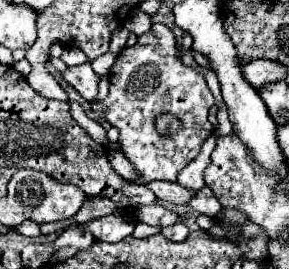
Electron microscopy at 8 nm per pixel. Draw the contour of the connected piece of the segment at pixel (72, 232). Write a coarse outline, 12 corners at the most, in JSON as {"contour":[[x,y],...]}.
{"contour":[[83,224],[69,226],[51,246],[89,248],[94,238]]}

